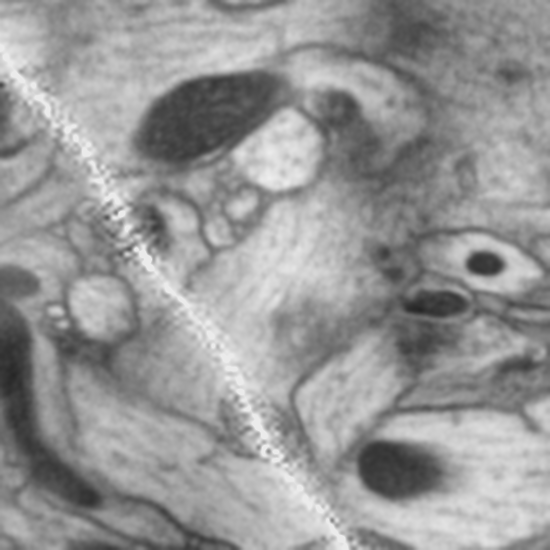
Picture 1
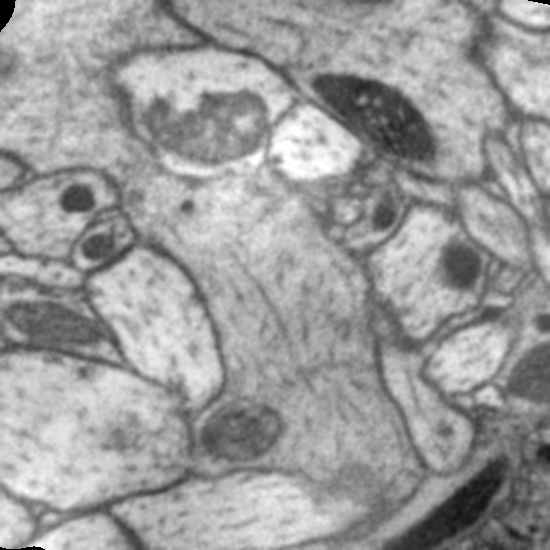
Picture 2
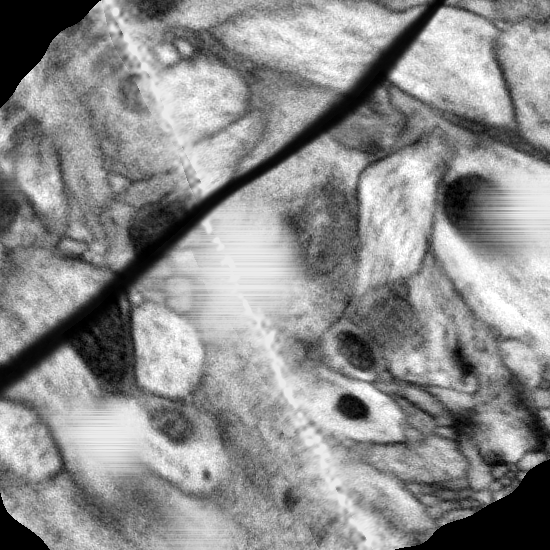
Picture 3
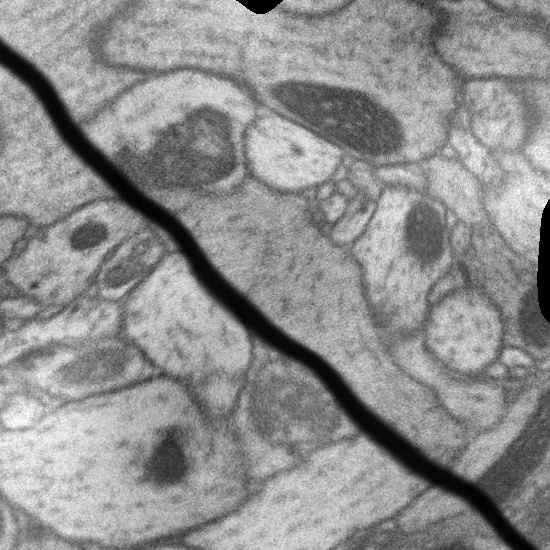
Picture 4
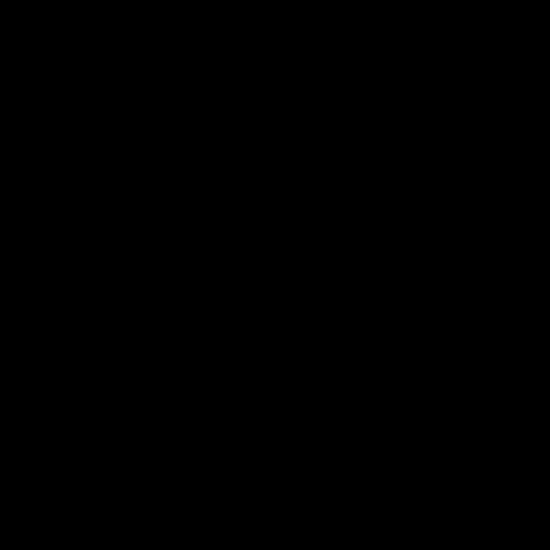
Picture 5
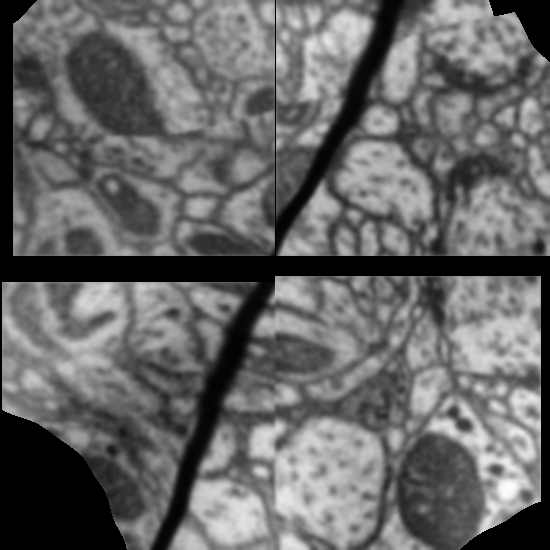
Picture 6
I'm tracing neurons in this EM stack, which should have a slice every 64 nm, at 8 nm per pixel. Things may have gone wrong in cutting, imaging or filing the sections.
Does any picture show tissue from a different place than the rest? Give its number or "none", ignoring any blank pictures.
6

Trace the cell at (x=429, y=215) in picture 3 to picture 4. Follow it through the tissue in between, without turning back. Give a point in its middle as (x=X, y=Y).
(x=176, y=298)

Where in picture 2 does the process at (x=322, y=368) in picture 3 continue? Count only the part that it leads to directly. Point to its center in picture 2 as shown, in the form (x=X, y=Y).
(x=46, y=218)

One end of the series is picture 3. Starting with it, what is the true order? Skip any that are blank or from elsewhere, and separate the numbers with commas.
3, 1, 4, 2

